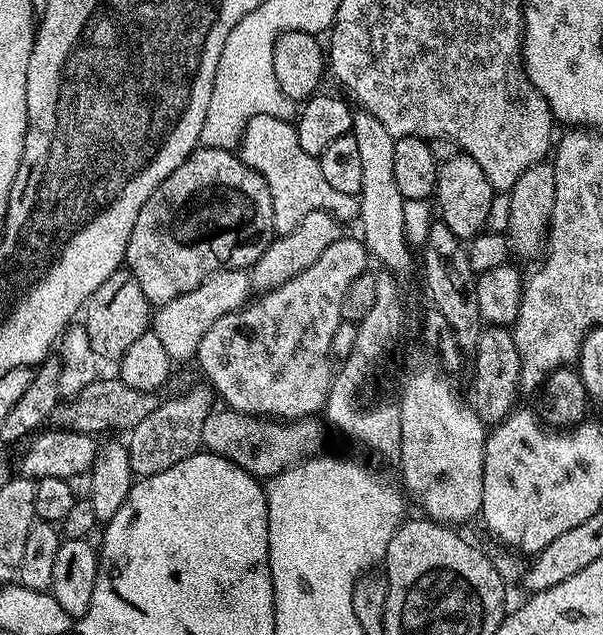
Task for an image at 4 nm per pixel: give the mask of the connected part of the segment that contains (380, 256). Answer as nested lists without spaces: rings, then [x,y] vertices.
[[[365,110],[354,112],[350,130],[356,138],[364,182],[361,192],[357,195],[358,220],[360,225],[362,224],[360,239],[375,261],[379,260],[386,268],[402,268],[410,260],[410,248],[406,245],[408,204],[396,186],[396,137],[388,134],[388,129],[380,123],[380,118]]]

